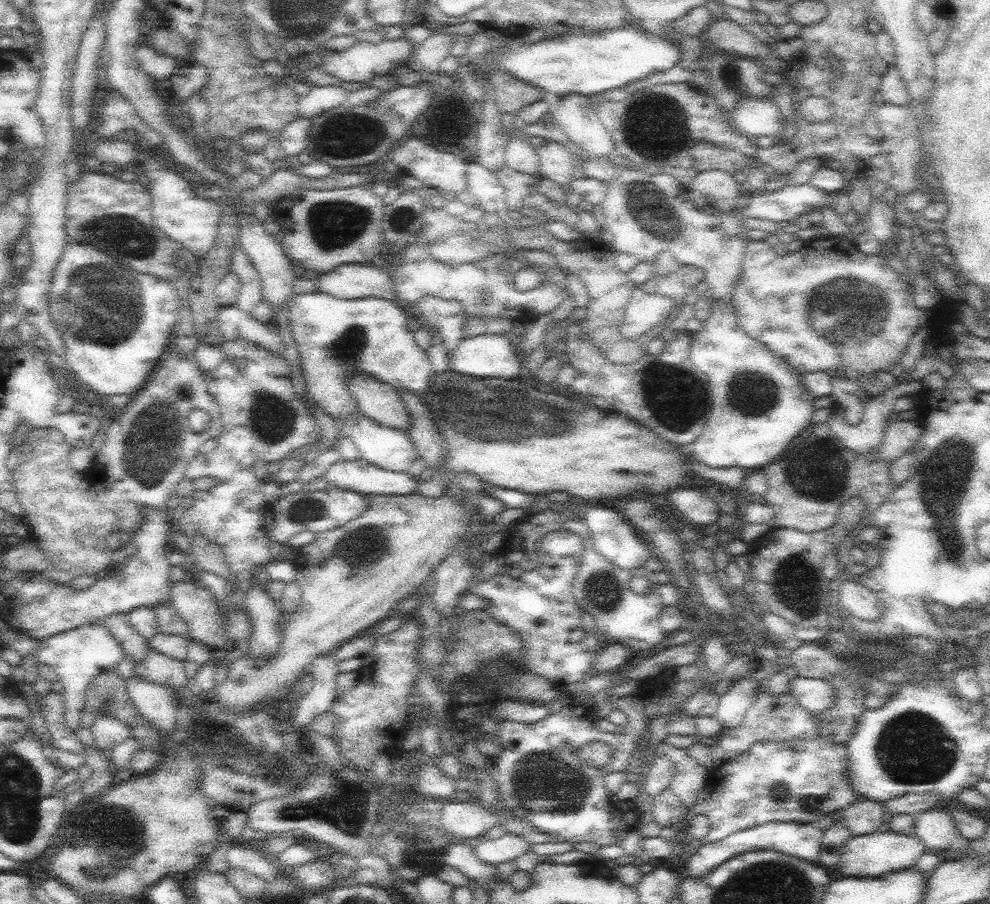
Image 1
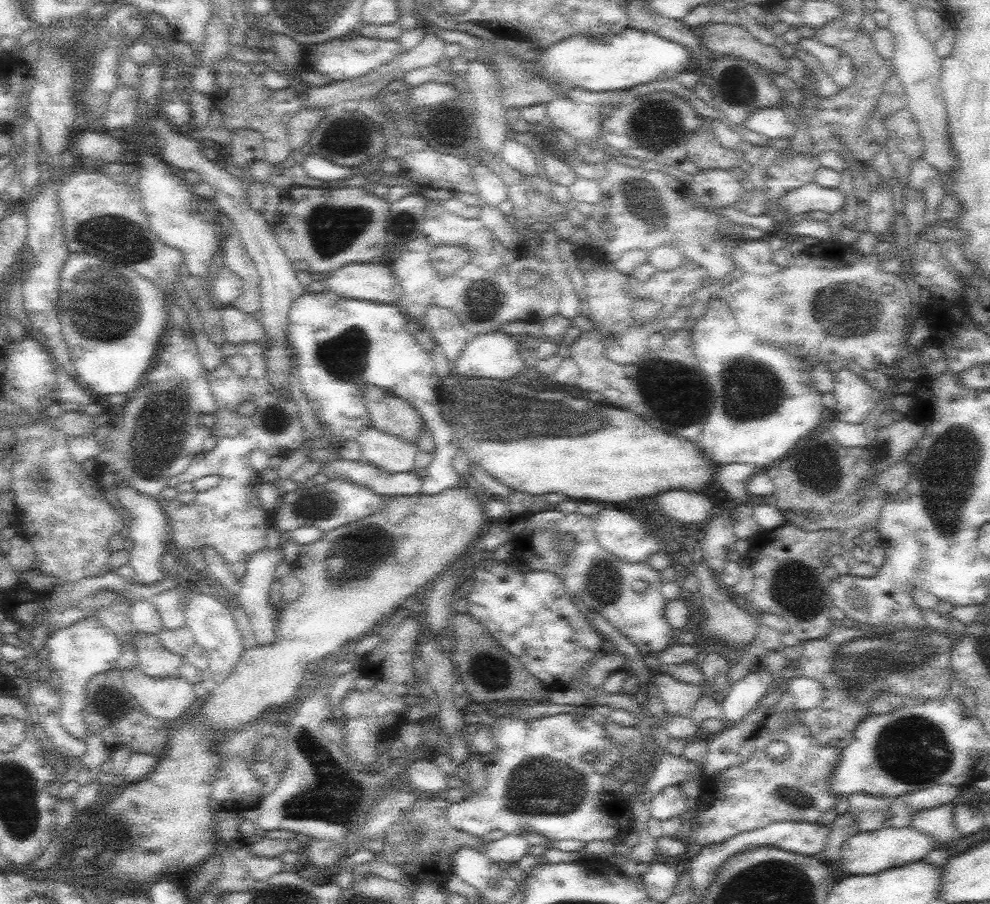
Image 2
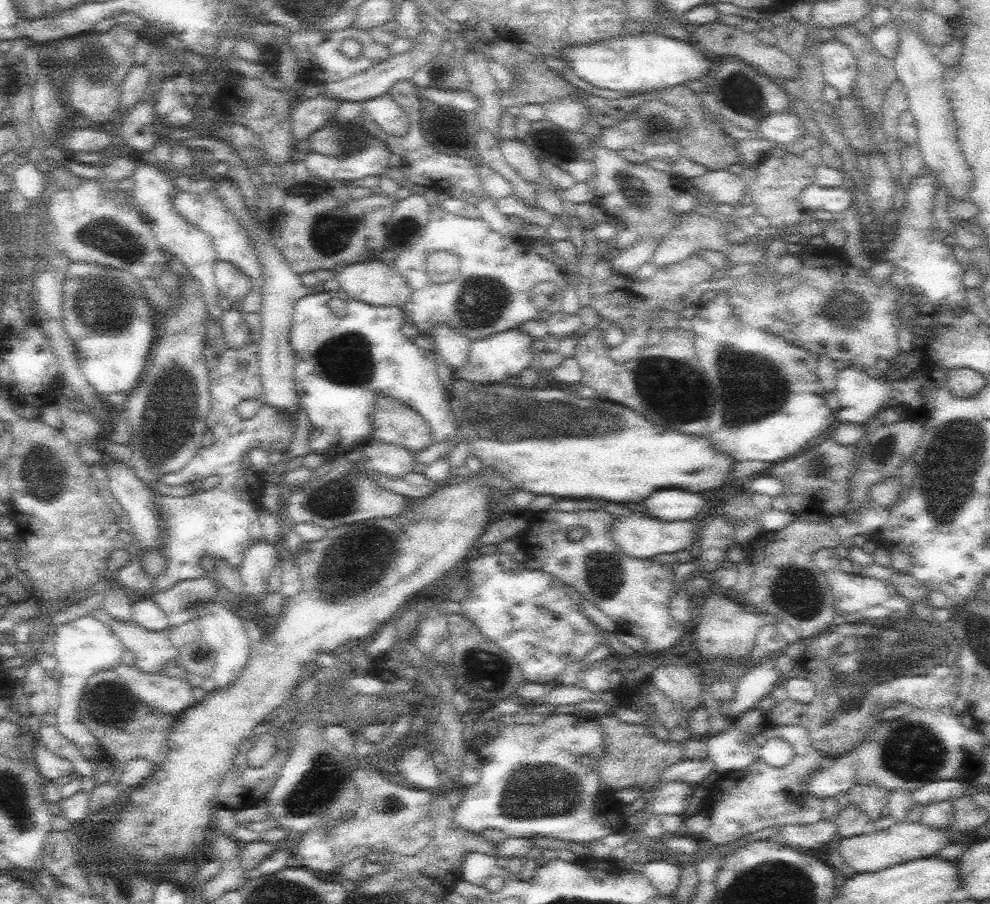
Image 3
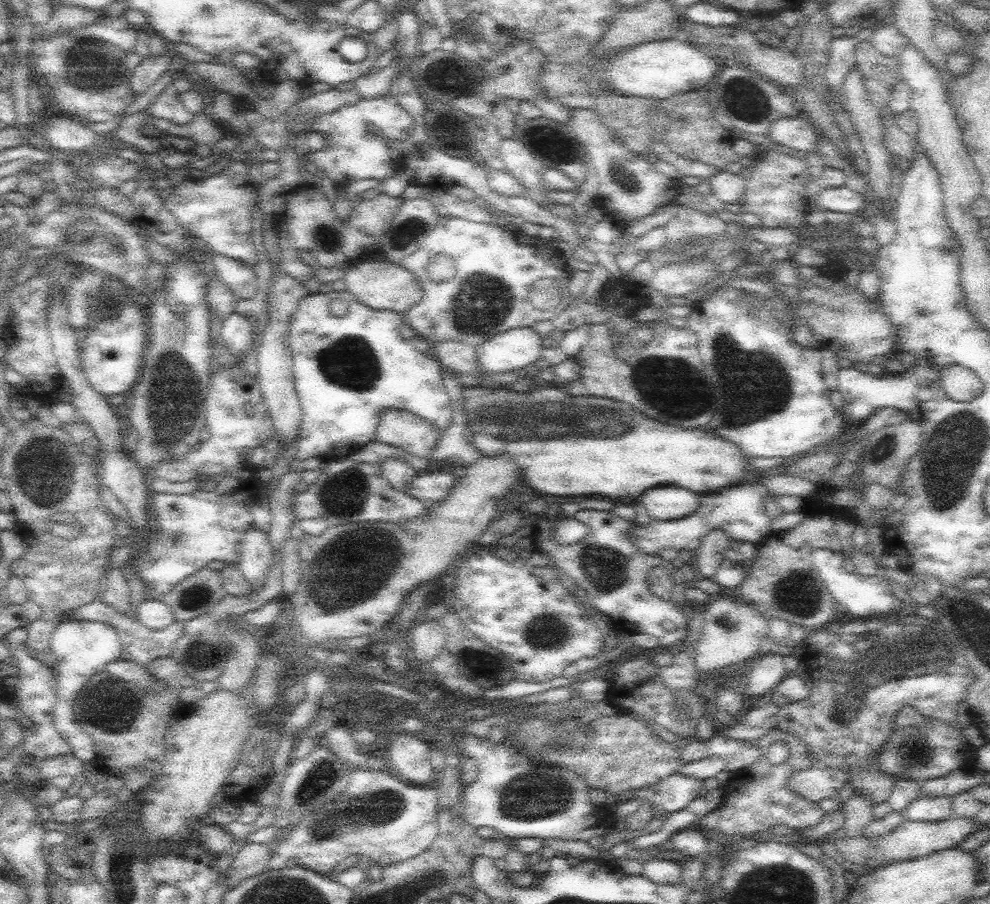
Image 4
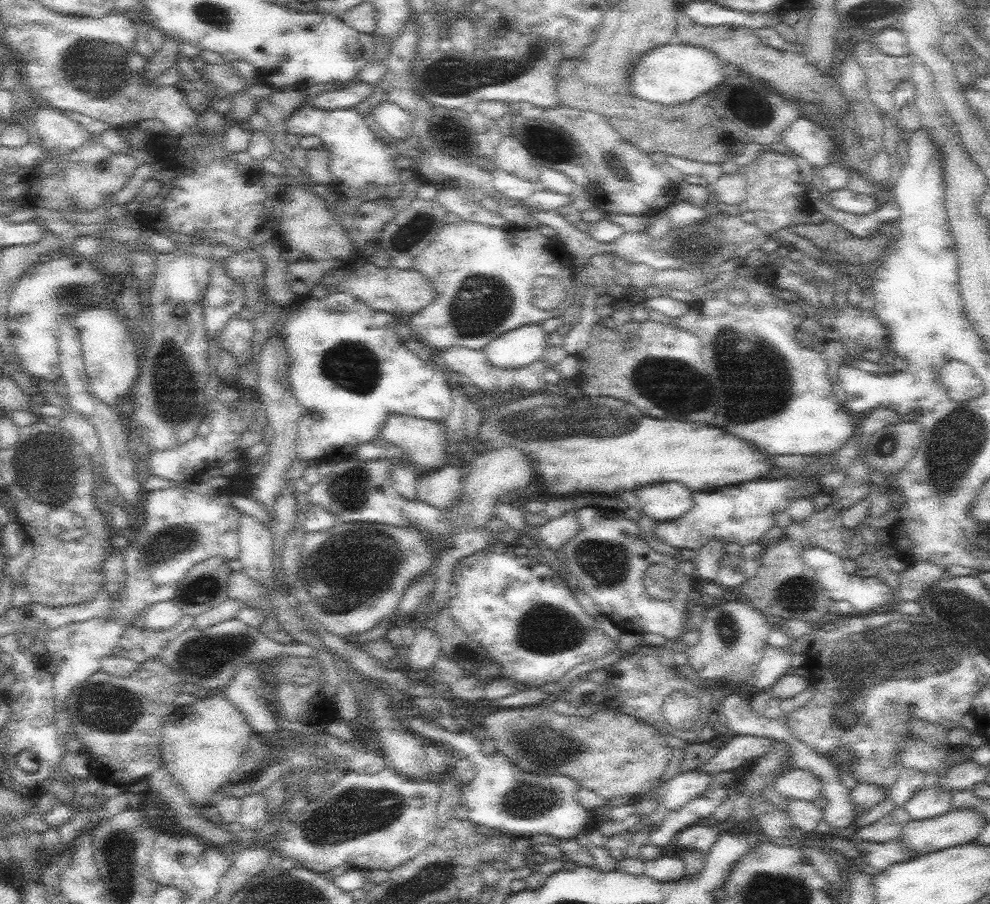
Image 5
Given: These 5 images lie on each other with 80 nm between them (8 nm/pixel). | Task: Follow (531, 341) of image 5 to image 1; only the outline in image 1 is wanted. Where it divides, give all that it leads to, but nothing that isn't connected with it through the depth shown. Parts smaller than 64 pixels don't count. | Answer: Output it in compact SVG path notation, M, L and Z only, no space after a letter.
M502 333L465 338L450 357L451 367L461 375L511 380L524 371L524 363Z

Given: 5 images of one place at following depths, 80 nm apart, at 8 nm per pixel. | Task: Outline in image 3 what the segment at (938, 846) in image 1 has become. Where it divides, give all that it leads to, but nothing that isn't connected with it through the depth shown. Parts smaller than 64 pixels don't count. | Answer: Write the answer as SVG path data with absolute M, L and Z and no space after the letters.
M945 800L932 804L915 803L907 818L926 826L949 829L955 824L953 801Z

